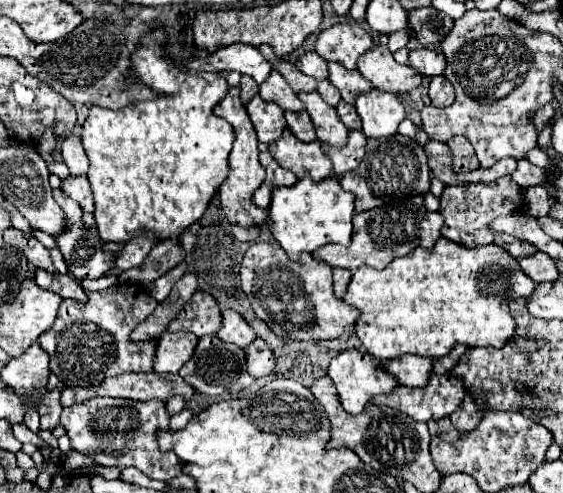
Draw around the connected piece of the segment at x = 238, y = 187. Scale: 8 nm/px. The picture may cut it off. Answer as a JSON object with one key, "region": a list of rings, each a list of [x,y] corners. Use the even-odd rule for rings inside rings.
{"region":[[[232,87],[228,91],[228,95],[214,107],[214,113],[218,117],[226,119],[234,127],[234,133],[236,133],[234,149],[230,151],[230,157],[228,157],[230,171],[228,171],[228,177],[218,187],[218,197],[220,197],[220,207],[224,209],[224,215],[226,215],[230,225],[238,225],[238,227],[244,227],[244,229],[250,229],[250,227],[262,229],[266,225],[266,221],[268,221],[268,211],[256,207],[252,203],[252,195],[264,183],[266,171],[264,171],[264,167],[258,161],[258,139],[256,139],[254,127],[250,123],[250,117],[246,113],[246,107],[240,103],[238,95],[240,95],[240,89]]]}

